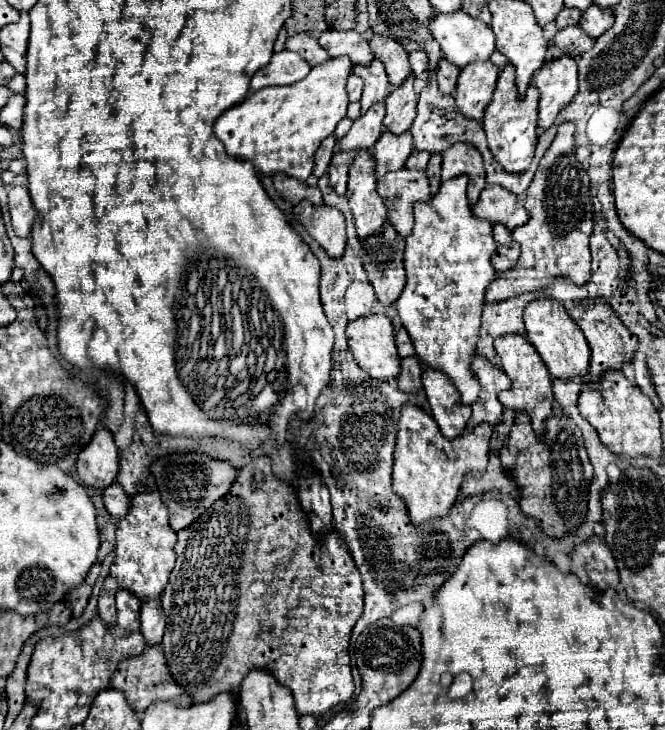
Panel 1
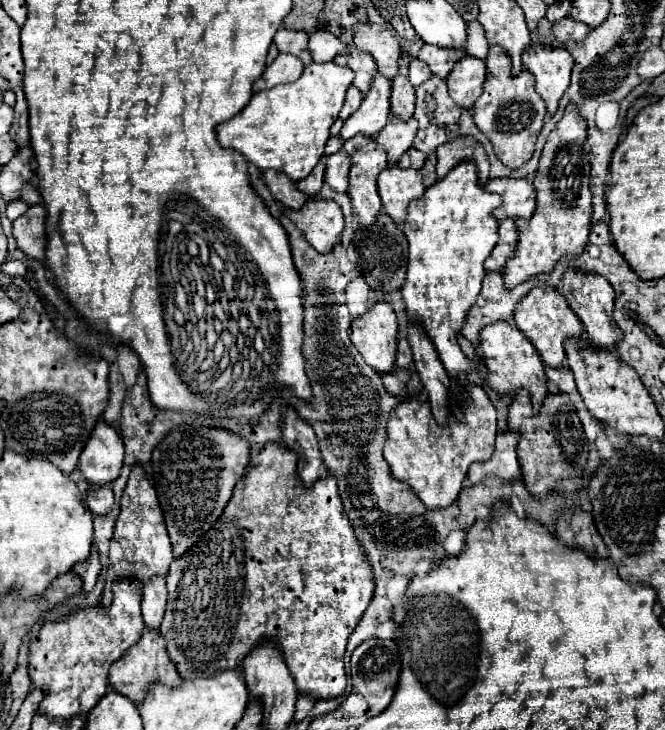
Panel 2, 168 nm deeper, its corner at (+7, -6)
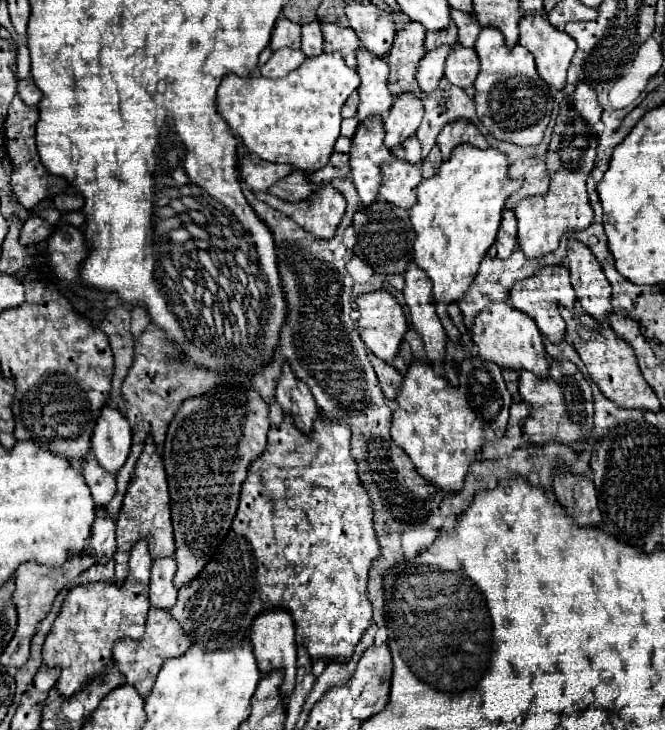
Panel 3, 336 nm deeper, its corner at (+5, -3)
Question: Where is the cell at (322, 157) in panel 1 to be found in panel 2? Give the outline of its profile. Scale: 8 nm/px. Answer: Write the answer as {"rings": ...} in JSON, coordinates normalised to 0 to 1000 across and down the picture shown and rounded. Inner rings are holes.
{"rings":[[[487,216],[481,219],[481,225],[472,230],[472,236],[466,241],[460,241],[457,247],[448,247],[445,255],[451,263],[457,263],[463,271],[472,271],[481,266],[481,258],[487,252]]]}

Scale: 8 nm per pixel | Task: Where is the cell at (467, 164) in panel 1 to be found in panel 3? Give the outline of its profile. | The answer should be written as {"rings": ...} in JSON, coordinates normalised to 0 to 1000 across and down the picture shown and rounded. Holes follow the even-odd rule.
{"rings":[[[689,163],[683,168],[674,168],[659,185],[659,201],[665,207],[665,218],[674,221],[680,204],[695,196],[707,196],[713,201],[734,204],[734,196],[728,185],[719,179],[719,174],[713,174],[710,168],[701,168],[701,163]]]}

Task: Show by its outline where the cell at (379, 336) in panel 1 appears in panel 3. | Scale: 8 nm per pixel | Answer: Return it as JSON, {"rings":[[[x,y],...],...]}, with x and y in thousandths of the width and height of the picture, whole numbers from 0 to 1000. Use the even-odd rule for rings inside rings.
{"rings":[[[562,399],[562,401],[550,401],[541,404],[535,410],[535,423],[541,426],[541,437],[538,437],[538,456],[544,462],[544,467],[550,470],[550,475],[574,495],[589,497],[589,492],[595,489],[602,470],[608,464],[608,456],[614,453],[614,442],[608,434],[605,421],[598,418],[598,412],[580,401],[580,399]]]}

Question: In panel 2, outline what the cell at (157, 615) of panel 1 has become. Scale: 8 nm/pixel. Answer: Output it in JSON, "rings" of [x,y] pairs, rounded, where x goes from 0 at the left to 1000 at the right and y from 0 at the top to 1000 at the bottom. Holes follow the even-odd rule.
{"rings":[[[229,792],[229,797],[220,797],[214,819],[214,844],[220,858],[241,858],[247,838],[250,838],[250,822],[253,822],[253,805],[250,792]]]}

